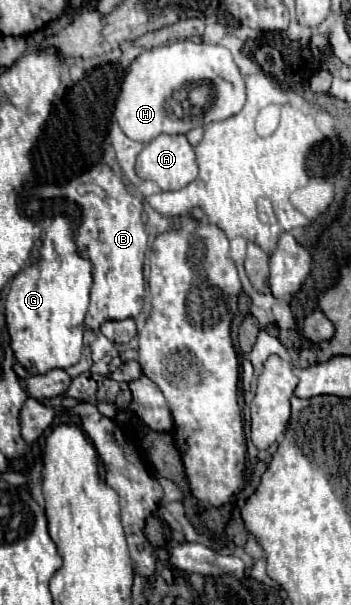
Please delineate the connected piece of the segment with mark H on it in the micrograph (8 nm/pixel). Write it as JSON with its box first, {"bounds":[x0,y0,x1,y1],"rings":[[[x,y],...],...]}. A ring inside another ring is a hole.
{"bounds":[113,40,245,144],"rings":[[[183,40],[183,42],[173,42],[173,44],[167,44],[167,46],[161,46],[161,48],[149,50],[149,52],[145,52],[145,54],[141,54],[141,56],[131,64],[129,72],[125,74],[125,80],[123,80],[121,94],[119,94],[119,98],[117,98],[117,104],[115,104],[115,112],[113,112],[113,116],[115,116],[117,124],[119,124],[119,128],[121,128],[121,130],[131,138],[131,140],[137,140],[137,142],[147,144],[147,142],[151,142],[151,140],[153,140],[155,136],[159,136],[159,134],[185,134],[185,132],[189,132],[189,130],[193,130],[193,128],[197,128],[197,126],[203,126],[203,124],[209,124],[209,122],[215,122],[215,120],[231,118],[233,114],[237,114],[237,112],[243,108],[243,104],[245,104],[245,78],[243,78],[243,74],[241,74],[239,66],[235,64],[235,60],[233,60],[231,52],[229,52],[227,48],[223,48],[223,46],[203,44],[203,42],[201,42],[201,44],[195,44],[195,42],[191,42],[191,40]],[[195,84],[207,84],[207,86],[211,88],[209,104],[205,104],[205,106],[191,106],[191,110],[183,110],[181,92],[183,92],[183,88],[187,88],[187,92],[189,92],[189,86],[195,86]]]}

